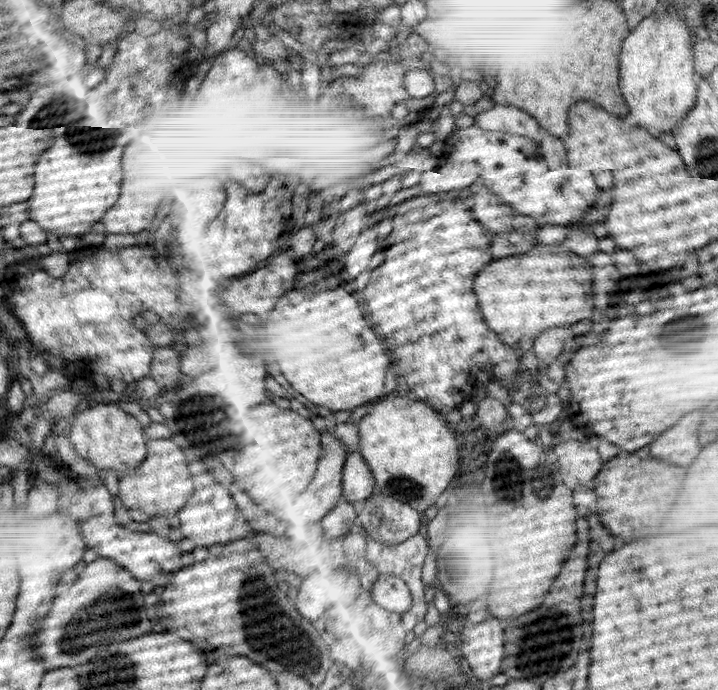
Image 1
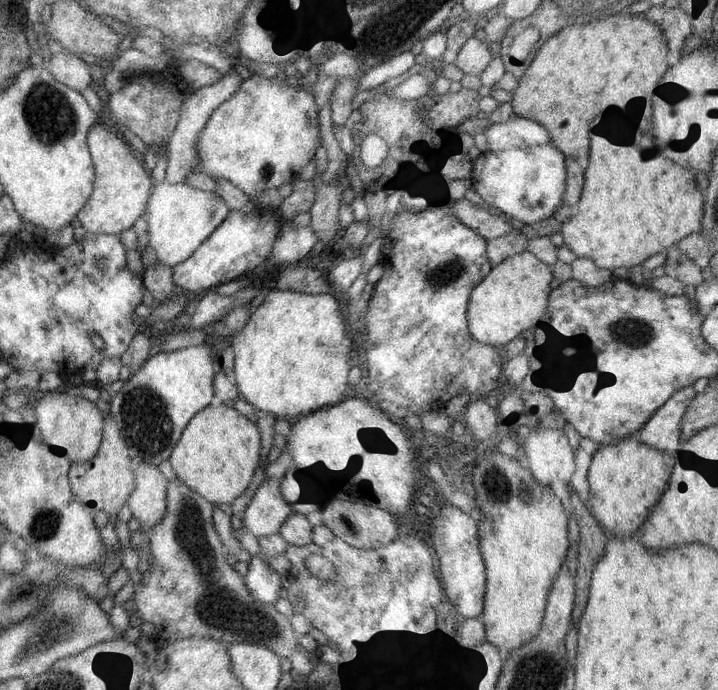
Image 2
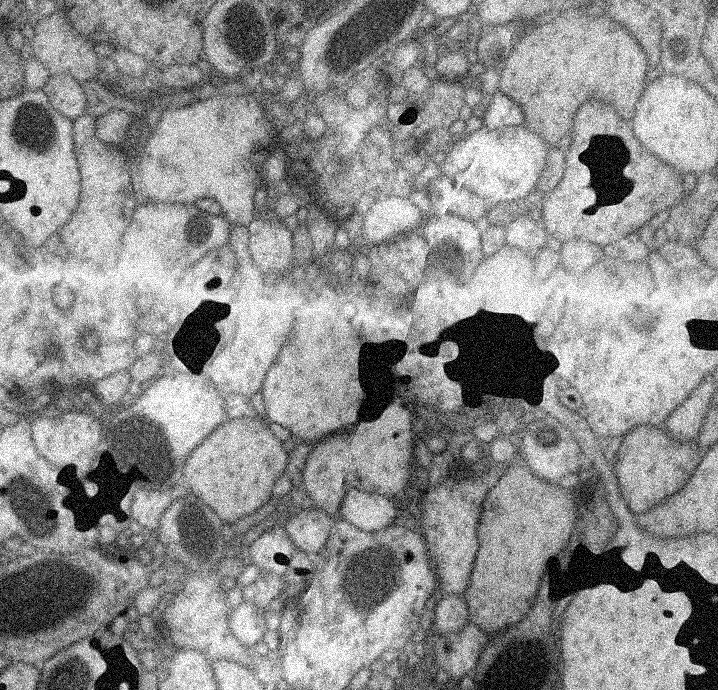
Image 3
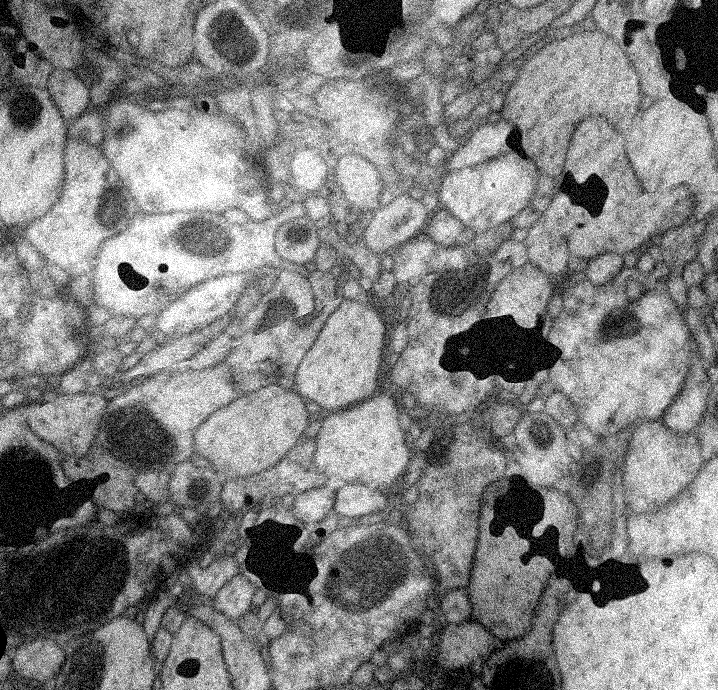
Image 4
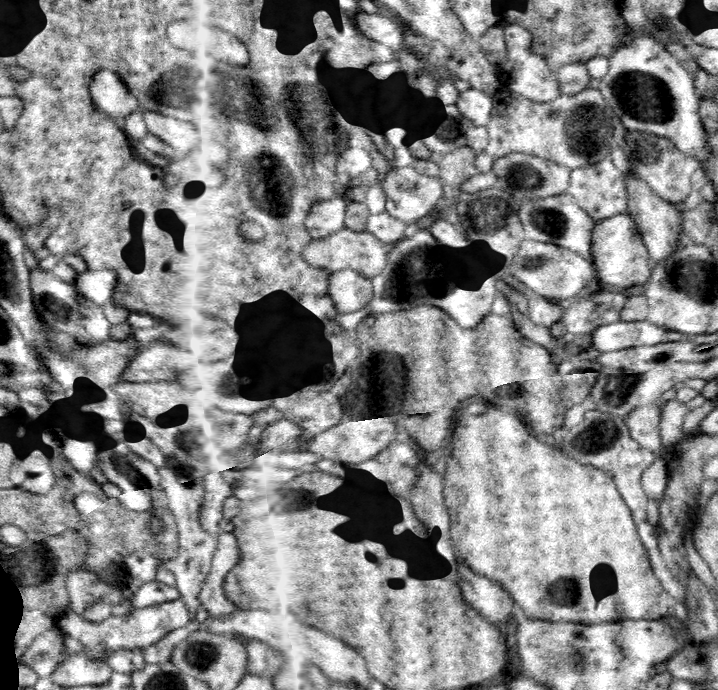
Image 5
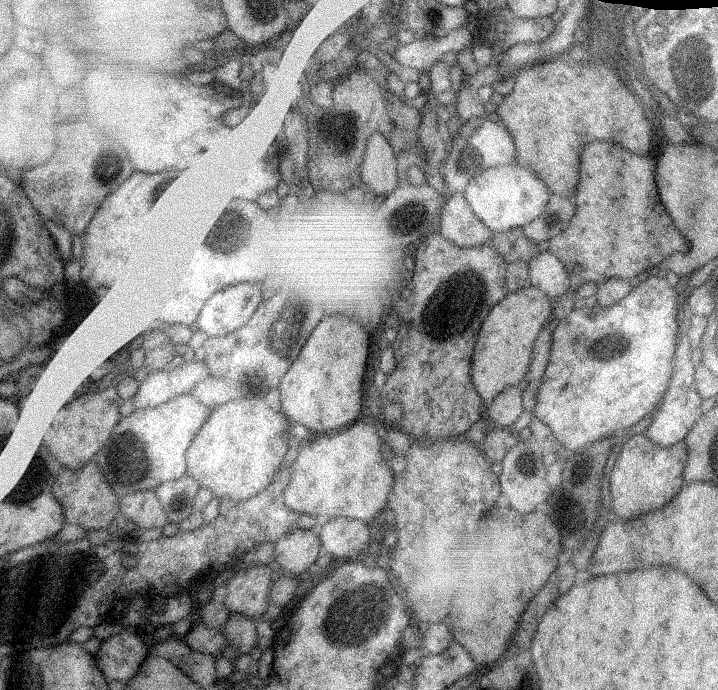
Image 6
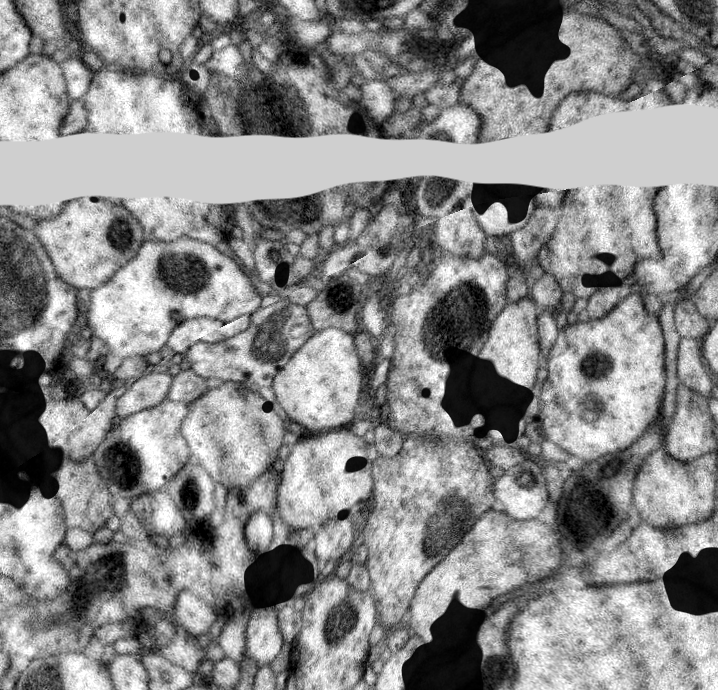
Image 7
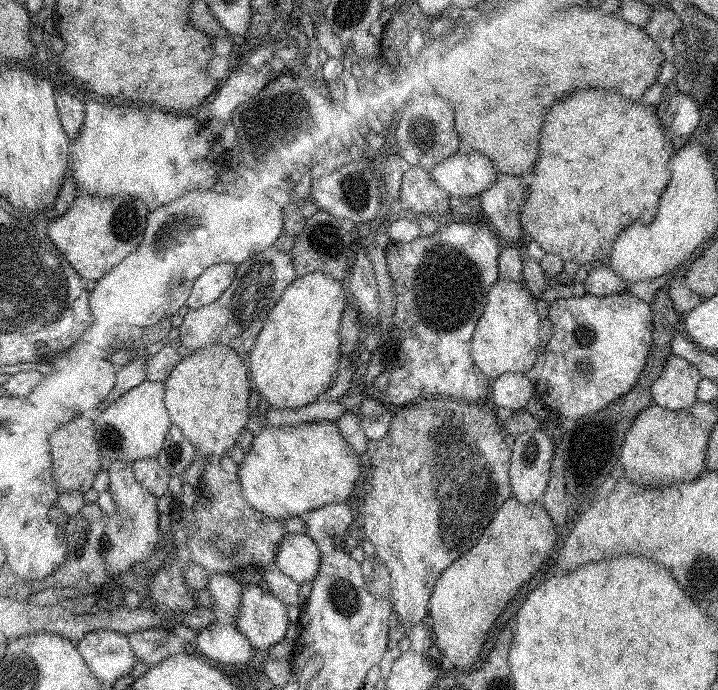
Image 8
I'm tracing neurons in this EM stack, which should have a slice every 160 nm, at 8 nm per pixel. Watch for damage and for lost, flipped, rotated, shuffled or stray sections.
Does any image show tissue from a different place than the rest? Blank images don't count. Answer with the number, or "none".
5

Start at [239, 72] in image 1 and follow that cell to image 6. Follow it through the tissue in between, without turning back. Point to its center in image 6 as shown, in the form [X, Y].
[168, 122]

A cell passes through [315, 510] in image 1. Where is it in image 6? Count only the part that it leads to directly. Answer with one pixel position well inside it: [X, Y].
[247, 590]

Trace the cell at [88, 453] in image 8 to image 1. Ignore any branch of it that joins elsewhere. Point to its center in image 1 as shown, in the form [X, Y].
[159, 487]

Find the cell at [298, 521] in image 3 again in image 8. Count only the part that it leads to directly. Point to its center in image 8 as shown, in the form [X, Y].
[298, 559]

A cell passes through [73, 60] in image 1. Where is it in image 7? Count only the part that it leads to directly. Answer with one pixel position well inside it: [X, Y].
[77, 75]

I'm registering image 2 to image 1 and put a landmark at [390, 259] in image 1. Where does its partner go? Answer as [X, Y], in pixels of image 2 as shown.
[399, 262]

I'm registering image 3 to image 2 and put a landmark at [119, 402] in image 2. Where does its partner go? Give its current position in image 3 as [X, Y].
[126, 424]

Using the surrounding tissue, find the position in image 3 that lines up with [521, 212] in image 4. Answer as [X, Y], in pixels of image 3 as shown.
[523, 186]

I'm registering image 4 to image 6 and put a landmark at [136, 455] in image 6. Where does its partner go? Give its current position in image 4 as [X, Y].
[135, 439]

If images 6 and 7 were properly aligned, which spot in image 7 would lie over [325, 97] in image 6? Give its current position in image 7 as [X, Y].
[277, 80]

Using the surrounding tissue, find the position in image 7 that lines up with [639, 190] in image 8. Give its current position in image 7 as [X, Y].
[634, 224]

